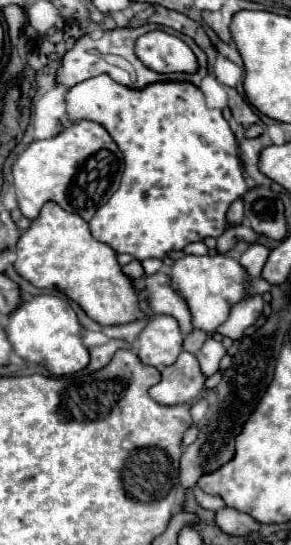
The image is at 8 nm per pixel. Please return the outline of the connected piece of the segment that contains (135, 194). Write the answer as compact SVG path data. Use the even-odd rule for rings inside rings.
M95 75L71 87L65 97L69 121L97 121L119 145L127 169L123 171L117 193L95 213L89 221L91 235L107 243L117 253L129 253L135 259L163 259L173 251L181 251L193 241L205 237L219 237L229 221L227 211L233 201L241 198L248 190L239 159L239 147L229 123L223 119L221 109L211 109L199 87L191 83L157 83L133 91L121 87L109 75ZM232 175L232 183L227 178Z

